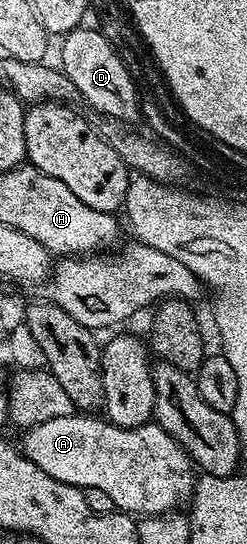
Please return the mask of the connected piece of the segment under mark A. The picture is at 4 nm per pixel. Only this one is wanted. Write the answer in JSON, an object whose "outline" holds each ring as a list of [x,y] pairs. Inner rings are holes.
{"outline":[[[75,414],[68,418],[52,418],[52,422],[40,422],[38,426],[32,426],[21,433],[20,450],[28,459],[36,462],[36,466],[40,466],[44,474],[65,484],[71,484],[73,488],[83,490],[95,488],[114,503],[111,505],[117,511],[135,518],[160,516],[164,512],[175,511],[182,506],[178,504],[185,505],[191,499],[196,481],[195,465],[181,444],[176,443],[158,423],[121,428],[105,418],[99,420],[97,418],[98,416],[94,414]]]}

